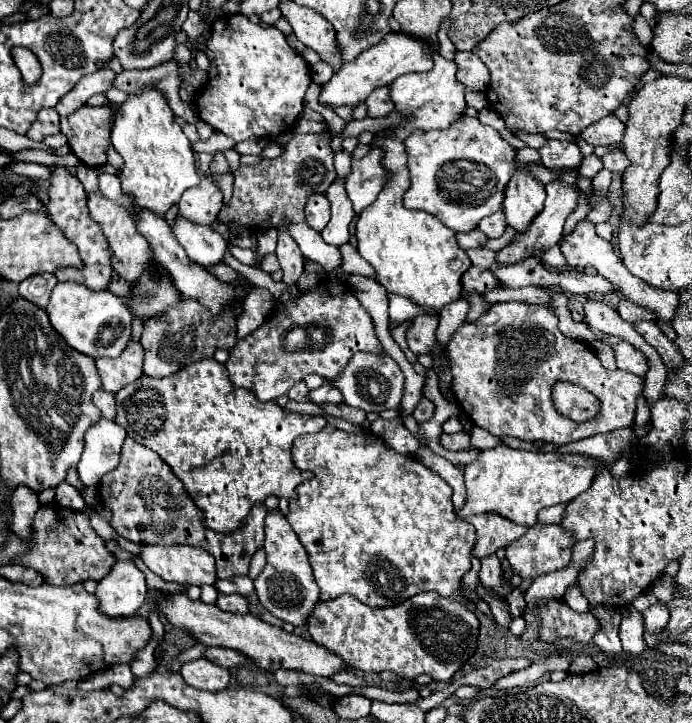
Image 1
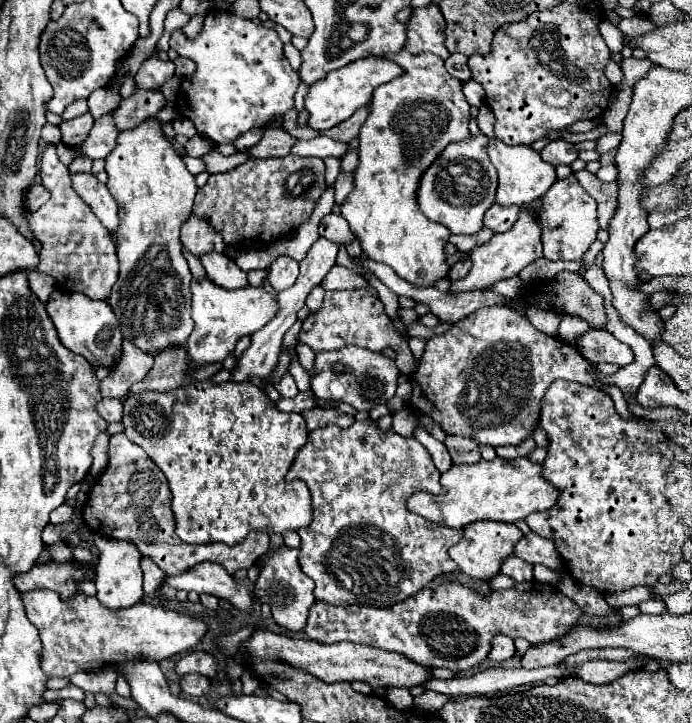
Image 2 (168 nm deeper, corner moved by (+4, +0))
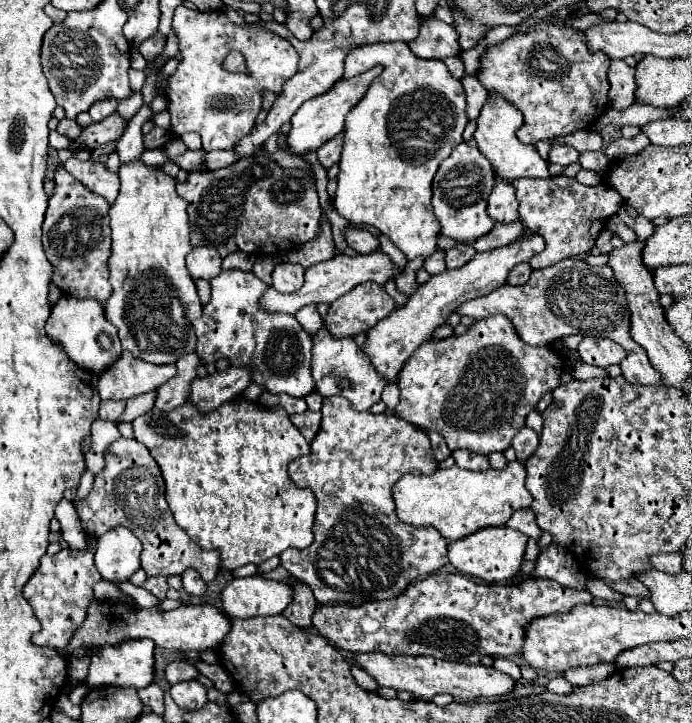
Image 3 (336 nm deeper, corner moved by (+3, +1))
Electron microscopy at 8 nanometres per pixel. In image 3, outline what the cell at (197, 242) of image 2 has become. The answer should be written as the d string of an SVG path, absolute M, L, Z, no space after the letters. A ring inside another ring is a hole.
M196 246L186 256L188 272L192 278L204 278L210 280L222 270L222 258L214 246Z

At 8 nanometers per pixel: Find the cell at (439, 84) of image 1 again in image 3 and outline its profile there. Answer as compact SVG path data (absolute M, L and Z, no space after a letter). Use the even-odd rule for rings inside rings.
M376 42L372 46L358 46L346 58L343 78L351 78L379 64L384 66L384 72L374 78L364 98L346 116L346 138L340 158L334 206L346 222L378 228L402 250L406 260L414 260L418 256L426 260L438 250L436 240L442 234L440 224L436 222L436 216L432 212L430 186L440 162L448 158L454 146L462 142L462 132L468 124L466 96L462 82L450 74L442 60L422 60L412 54L408 44L404 42Z

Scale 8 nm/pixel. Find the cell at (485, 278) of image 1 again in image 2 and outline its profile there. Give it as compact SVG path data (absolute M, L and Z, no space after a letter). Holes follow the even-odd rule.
M463 255L461 261L457 261L457 263L451 267L449 279L451 279L451 281L453 281L453 279L463 279L463 277L469 273L469 269L471 269L471 259L469 259L469 255Z

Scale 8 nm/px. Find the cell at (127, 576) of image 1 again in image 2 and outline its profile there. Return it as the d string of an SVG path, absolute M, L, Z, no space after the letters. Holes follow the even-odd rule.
M103 535L93 537L95 547L99 549L99 559L95 565L95 587L97 587L97 599L111 609L131 607L143 599L143 587L141 587L141 555L133 543L127 543L123 539L107 539Z

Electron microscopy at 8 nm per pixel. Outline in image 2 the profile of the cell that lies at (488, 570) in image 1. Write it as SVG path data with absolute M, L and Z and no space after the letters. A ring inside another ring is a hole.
M495 635L493 637L493 649L487 655L487 659L495 661L495 663L503 663L503 661L507 661L513 655L515 655L513 641L509 637L505 637L505 635Z

